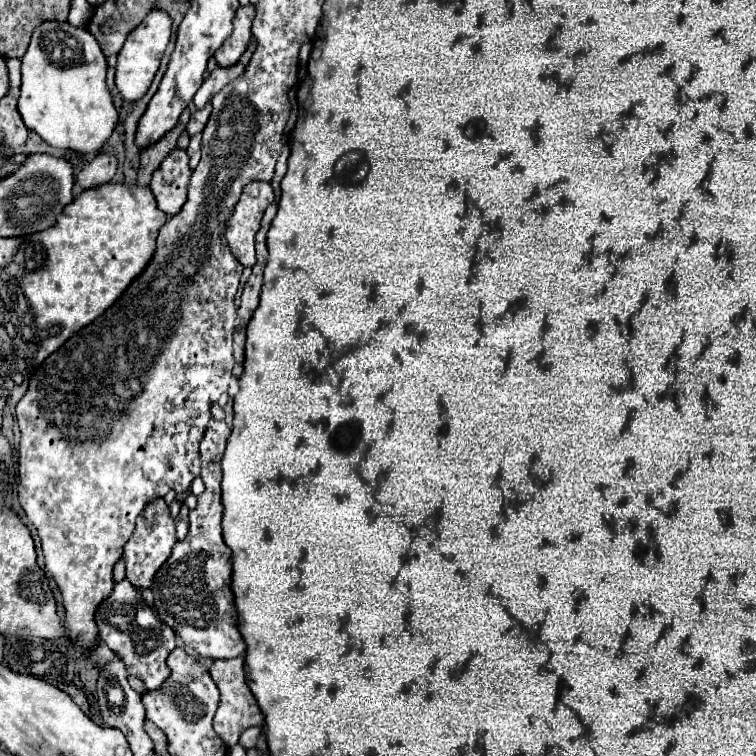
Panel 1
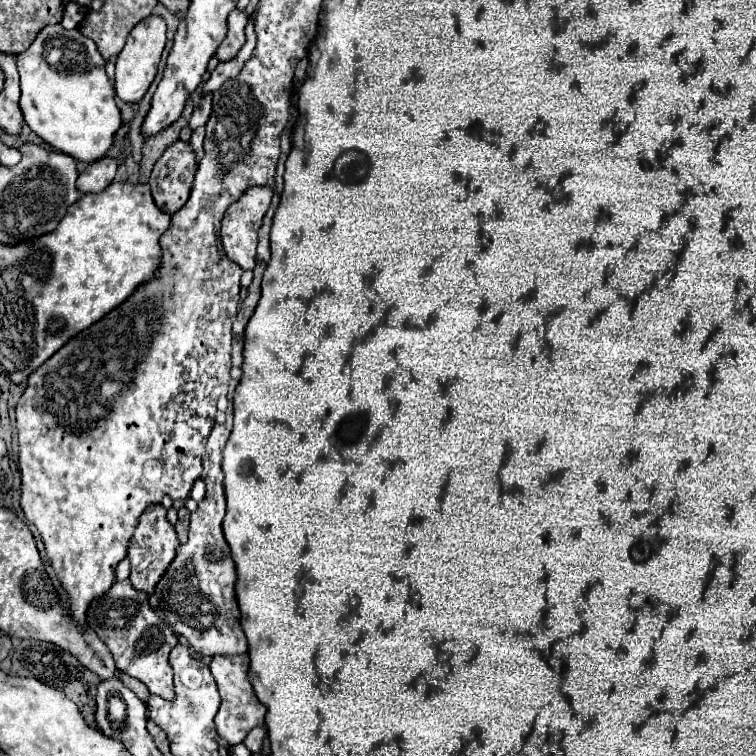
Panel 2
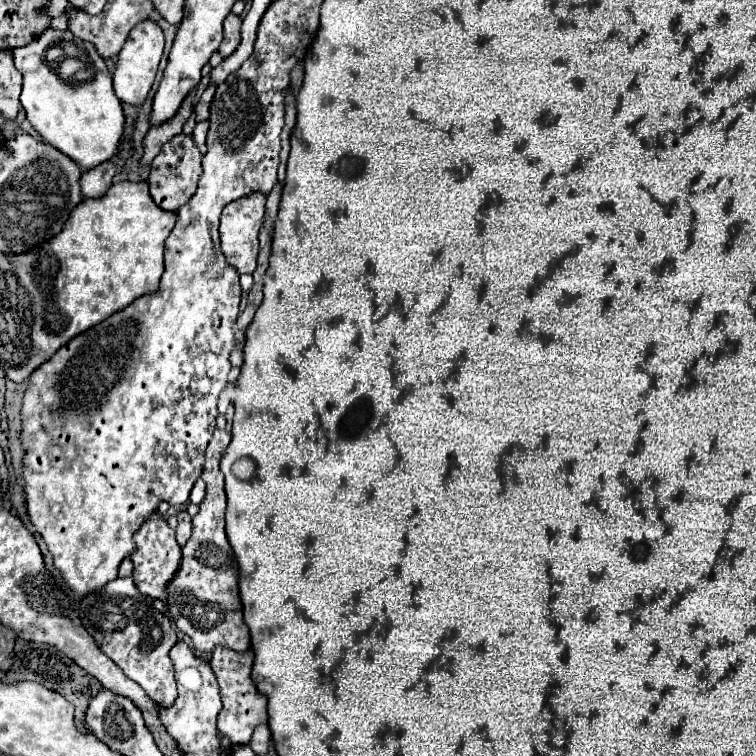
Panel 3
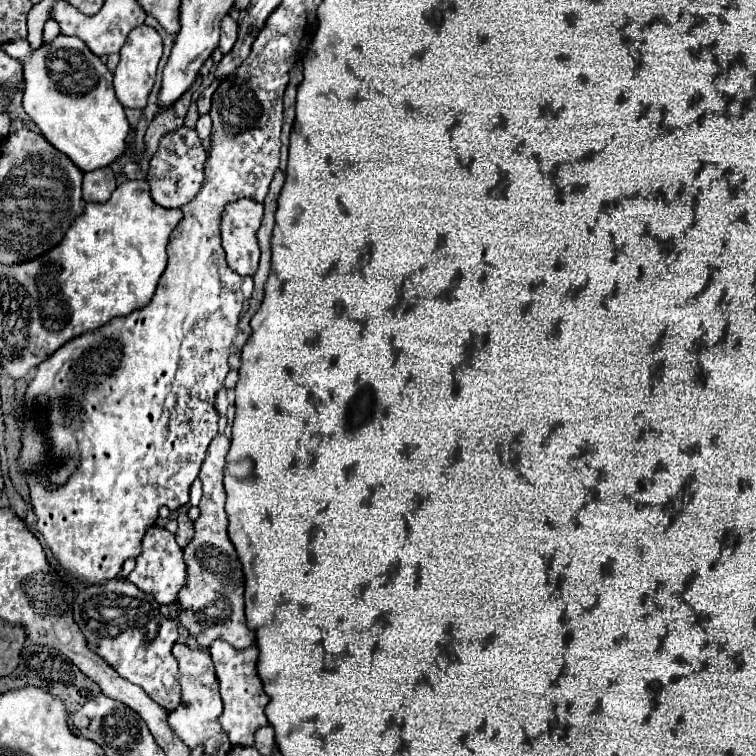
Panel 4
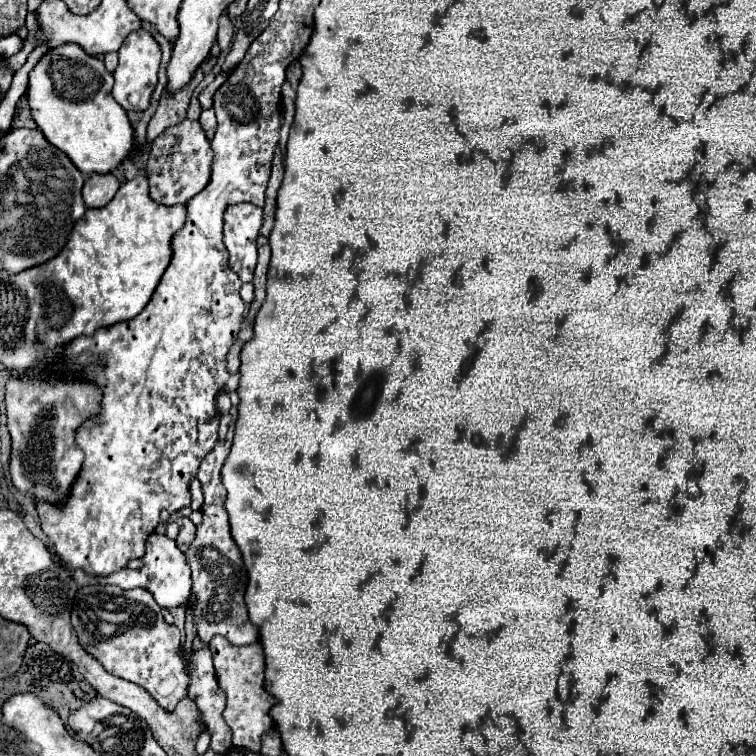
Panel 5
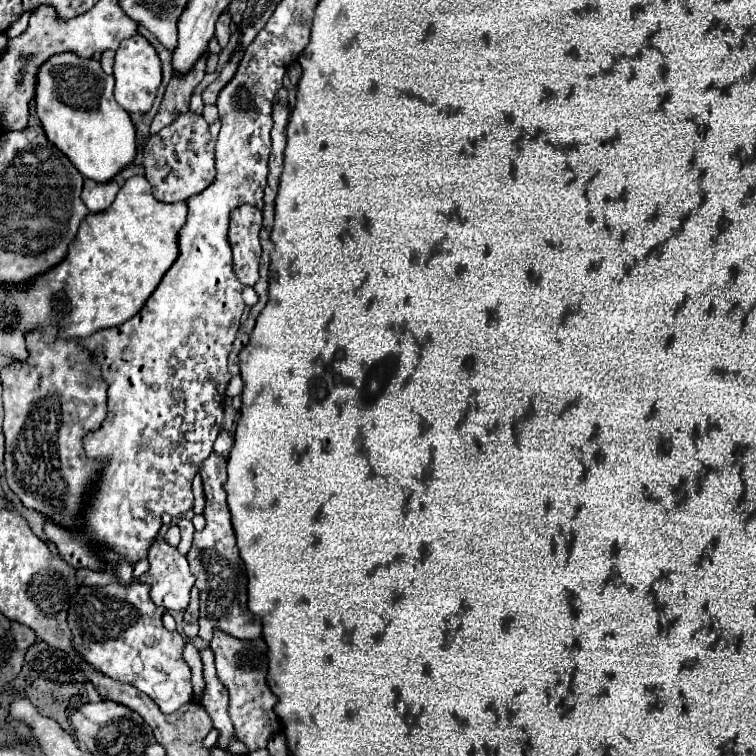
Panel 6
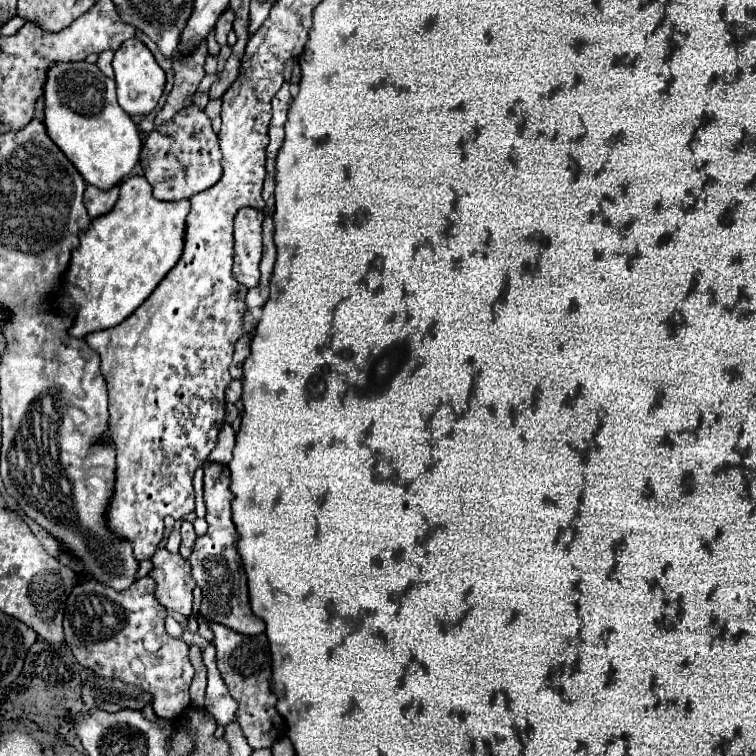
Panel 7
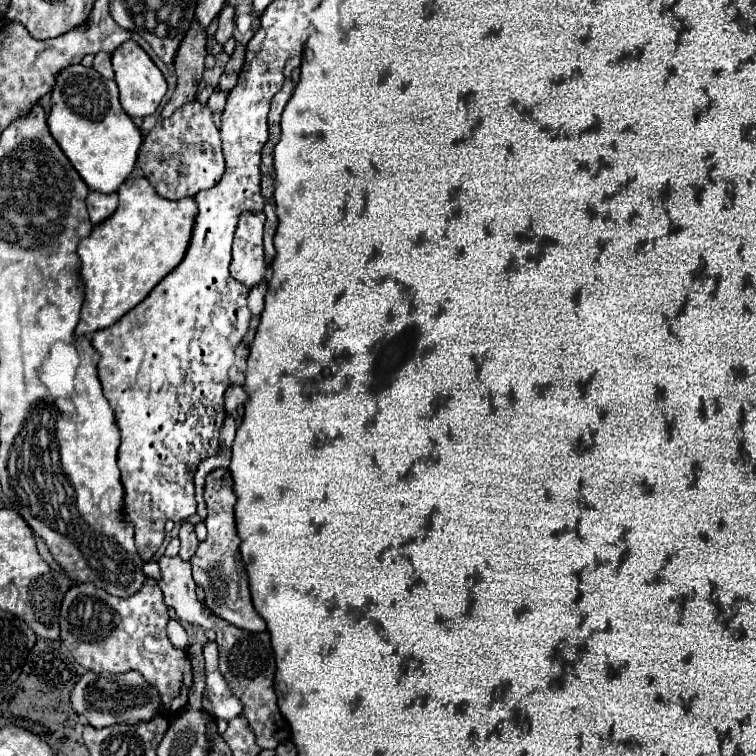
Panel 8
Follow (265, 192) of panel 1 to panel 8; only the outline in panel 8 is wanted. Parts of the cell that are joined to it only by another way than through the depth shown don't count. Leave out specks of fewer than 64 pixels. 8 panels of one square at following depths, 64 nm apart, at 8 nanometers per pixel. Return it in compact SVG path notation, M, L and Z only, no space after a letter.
M242 212L234 234L230 276L248 288L260 284L266 274L262 256L262 226L264 212Z

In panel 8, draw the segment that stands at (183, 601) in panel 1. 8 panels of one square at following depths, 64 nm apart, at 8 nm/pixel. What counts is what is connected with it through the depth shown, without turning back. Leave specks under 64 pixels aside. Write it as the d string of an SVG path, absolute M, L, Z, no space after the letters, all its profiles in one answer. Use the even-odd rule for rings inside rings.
M218 468L206 476L204 500L206 500L206 508L208 508L208 518L206 518L208 538L204 542L200 542L196 554L190 560L194 580L196 580L196 584L200 584L206 590L206 594L212 596L212 592L214 592L212 610L216 612L218 618L222 618L246 632L264 632L266 622L262 620L260 614L256 614L256 610L252 606L250 590L248 590L248 576L246 576L244 564L238 554L240 538L236 534L236 526L232 526L234 524L232 508L236 504L236 496L232 492L230 470ZM232 544L234 544L234 552L232 552Z

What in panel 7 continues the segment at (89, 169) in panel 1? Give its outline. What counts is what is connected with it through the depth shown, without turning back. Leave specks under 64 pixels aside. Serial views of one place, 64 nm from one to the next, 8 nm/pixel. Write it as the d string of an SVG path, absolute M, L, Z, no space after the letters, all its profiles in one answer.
M88 184L84 190L84 204L88 208L90 218L96 218L96 216L110 212L116 198L118 198L118 186L110 188L110 190L100 190L100 188Z

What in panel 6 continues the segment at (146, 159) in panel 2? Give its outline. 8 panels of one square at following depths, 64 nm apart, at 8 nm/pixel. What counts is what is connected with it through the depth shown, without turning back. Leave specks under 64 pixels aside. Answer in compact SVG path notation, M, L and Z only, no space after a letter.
M202 56L198 60L198 64L194 64L194 68L186 76L176 76L176 74L172 76L172 80L170 80L166 92L164 92L160 110L158 110L158 114L152 120L152 126L150 126L150 134L152 136L156 132L160 132L162 128L170 126L180 114L188 112L190 96L192 96L194 88L204 78L204 66L206 66L206 56Z

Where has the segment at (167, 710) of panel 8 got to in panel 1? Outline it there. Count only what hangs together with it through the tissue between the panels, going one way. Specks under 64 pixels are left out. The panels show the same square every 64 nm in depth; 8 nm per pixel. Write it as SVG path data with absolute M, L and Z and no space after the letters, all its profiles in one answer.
M124 578L114 586L114 592L100 604L96 612L96 624L100 628L100 640L122 656L126 662L128 674L136 676L144 682L148 690L160 688L160 684L168 678L166 658L174 650L174 630L164 622L158 622L154 612L142 600L140 592Z

